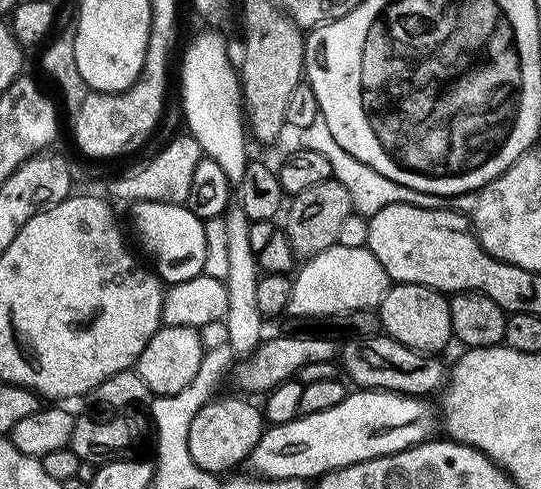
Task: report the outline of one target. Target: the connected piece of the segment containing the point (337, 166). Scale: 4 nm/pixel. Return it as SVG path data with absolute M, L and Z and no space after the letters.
M323 119L315 120L305 127L299 144L305 149L318 152L323 158L329 161L335 181L342 183L346 187L346 191L350 191L352 208L357 214L371 215L391 205L413 205L414 207L422 207L423 209L454 211L455 213L465 215L470 215L476 209L476 193L434 195L426 191L414 191L402 183L394 183L394 179L386 179L386 175L378 175L378 171L374 171L374 167L370 167L366 163L354 159L354 155L350 155L350 151L346 151L346 147L341 147L338 144L338 139L334 139L334 135L330 135L330 127L326 127Z

